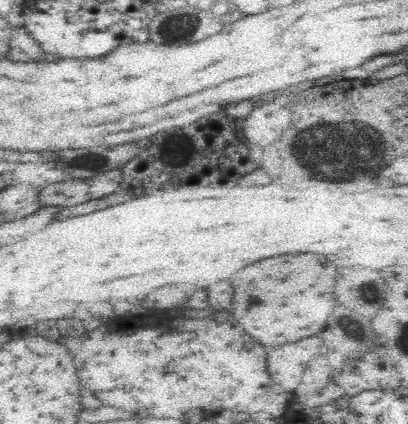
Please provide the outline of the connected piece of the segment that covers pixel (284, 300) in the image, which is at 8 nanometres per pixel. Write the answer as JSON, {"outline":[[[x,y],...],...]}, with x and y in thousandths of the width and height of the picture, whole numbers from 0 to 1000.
{"outline":[[[691,599],[613,623],[569,651],[569,741],[647,816],[691,816],[792,783],[824,722],[824,627],[779,599]]]}

